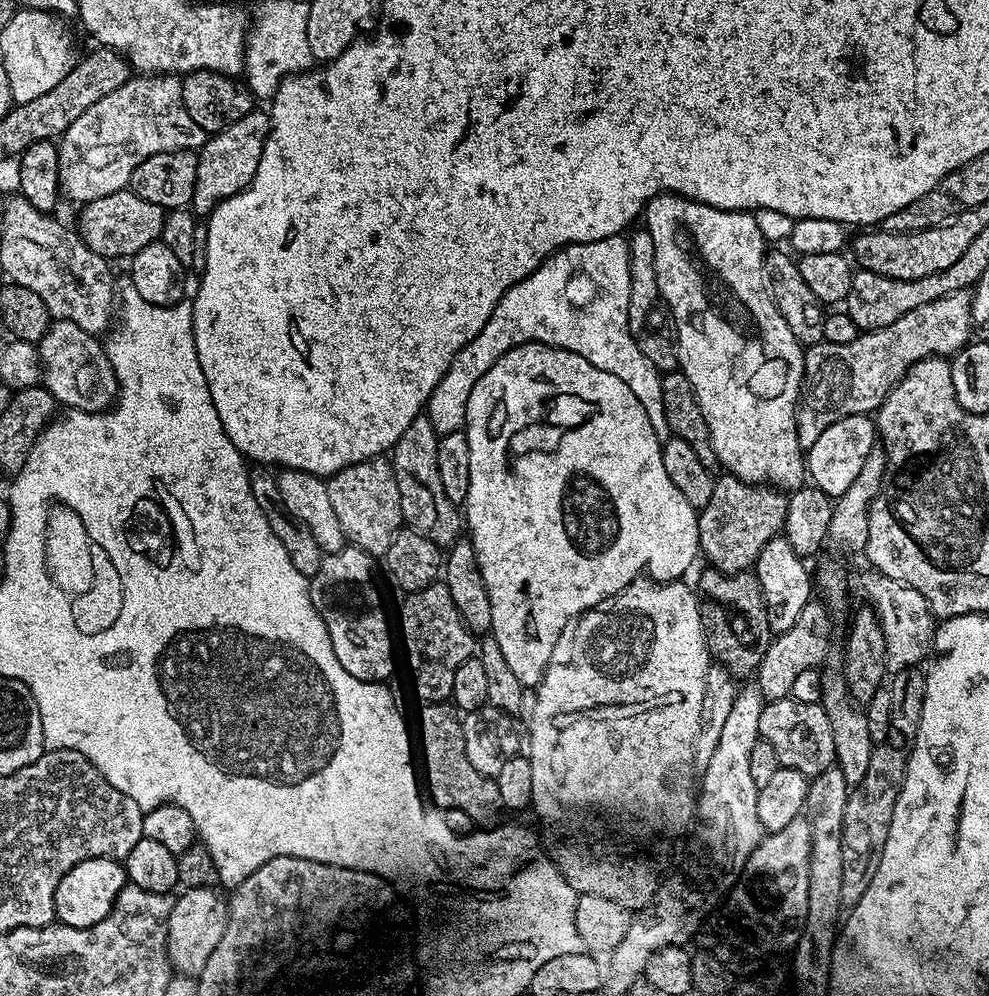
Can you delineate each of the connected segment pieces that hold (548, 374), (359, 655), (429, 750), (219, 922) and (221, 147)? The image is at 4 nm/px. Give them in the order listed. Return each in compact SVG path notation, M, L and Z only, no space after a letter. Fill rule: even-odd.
M529 342L517 344L470 390L470 406L466 406L466 431L470 442L470 490L462 505L462 515L466 521L467 531L472 531L473 544L479 554L479 562L488 586L492 603L491 631L496 632L496 644L506 656L505 663L512 672L518 674L526 686L536 686L544 679L544 672L552 660L554 650L558 647L560 637L575 621L576 617L587 612L606 598L616 596L641 575L648 564L647 575L653 580L670 582L683 577L684 571L701 555L698 510L689 502L682 490L674 484L664 464L662 437L656 433L652 418L648 415L643 401L622 378L606 370L598 370L582 354L570 349L556 348L552 344Z
M345 546L339 552L329 552L311 577L308 593L328 631L334 658L338 658L342 670L359 680L375 681L392 656L394 632L388 629L388 616L384 613L384 600L372 564L375 564L373 557L360 548Z
M451 703L448 704L428 704L420 712L418 752L419 755L420 752L424 755L422 776L426 781L427 795L437 805L452 804L448 806L456 810L473 810L472 808L478 807L479 804L488 804L490 811L501 811L500 781L496 778L487 780L476 769L476 764L468 753L470 741L465 735L465 721L461 713ZM426 779L428 779L428 784Z
M212 886L184 888L177 900L168 905L168 919L164 925L163 940L166 945L167 963L180 972L199 973L200 967L212 950L224 929L226 904Z
M254 110L246 114L246 118L230 122L230 126L221 132L209 135L208 141L198 149L198 178L194 178L194 194L190 205L197 217L207 217L223 200L250 186L258 170L258 162L262 162L262 150L266 146L271 125L267 111Z

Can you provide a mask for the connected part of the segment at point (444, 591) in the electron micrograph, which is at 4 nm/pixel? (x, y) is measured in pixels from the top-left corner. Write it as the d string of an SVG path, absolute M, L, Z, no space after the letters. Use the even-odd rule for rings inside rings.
M447 583L427 584L425 588L409 591L404 604L399 605L398 612L398 636L404 639L404 652L408 655L409 664L407 667L414 673L415 679L419 683L421 680L430 691L451 693L462 662L474 655L474 633L464 620Z

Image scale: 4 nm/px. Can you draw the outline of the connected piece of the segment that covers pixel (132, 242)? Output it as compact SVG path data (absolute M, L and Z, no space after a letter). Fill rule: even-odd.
M130 190L106 194L102 198L94 198L89 204L83 205L80 211L80 241L94 254L115 262L119 256L130 258L142 246L153 244L160 239L165 209L159 208L154 202L146 202L146 198L138 198Z

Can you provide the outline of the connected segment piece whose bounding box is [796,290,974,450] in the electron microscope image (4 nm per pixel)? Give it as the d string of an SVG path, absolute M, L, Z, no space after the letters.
M963 290L950 292L934 302L926 302L910 310L910 314L902 314L902 318L890 326L861 331L854 342L807 345L804 354L804 382L800 386L800 403L796 410L796 433L800 447L809 450L822 432L841 416L875 413L880 407L880 401L907 374L910 366L927 356L951 357L969 343L971 336L968 335L973 335L973 332L972 292Z

